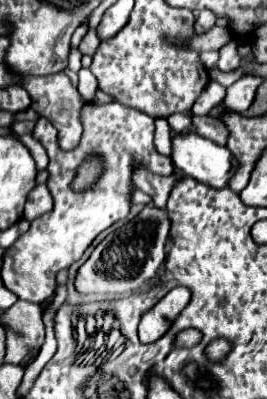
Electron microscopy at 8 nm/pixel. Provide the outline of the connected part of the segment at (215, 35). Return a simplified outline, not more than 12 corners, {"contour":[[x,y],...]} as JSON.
{"contour":[[214,26],[206,36],[194,36],[190,48],[220,50],[230,40],[226,28]]}

